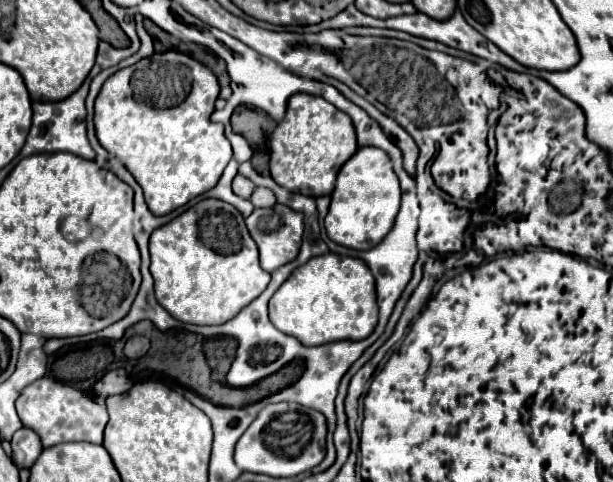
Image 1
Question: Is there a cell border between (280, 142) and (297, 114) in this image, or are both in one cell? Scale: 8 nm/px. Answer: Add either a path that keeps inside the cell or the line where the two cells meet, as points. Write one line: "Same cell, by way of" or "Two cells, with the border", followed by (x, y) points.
Same cell, by way of (303, 138)

